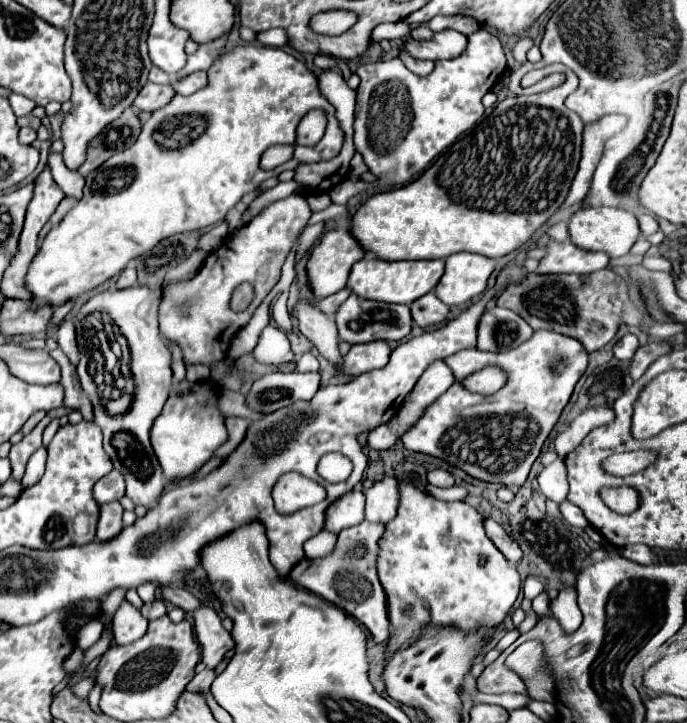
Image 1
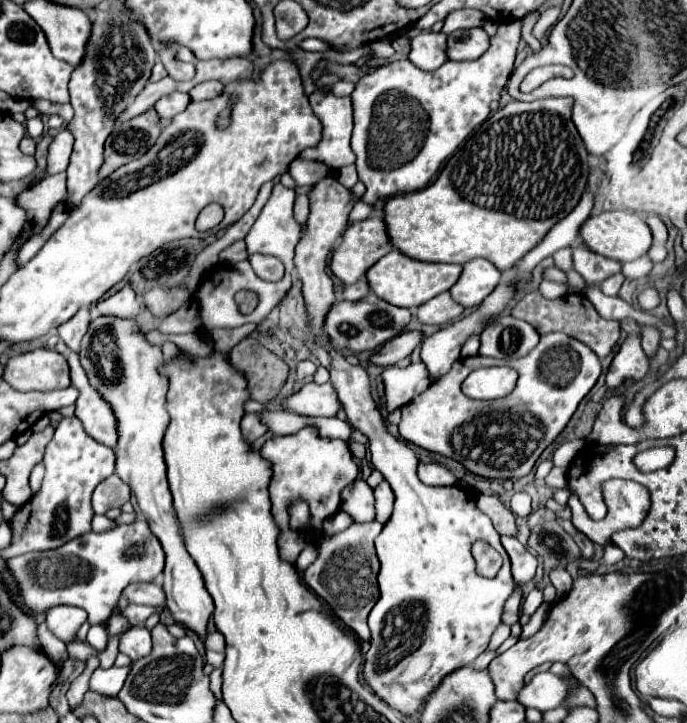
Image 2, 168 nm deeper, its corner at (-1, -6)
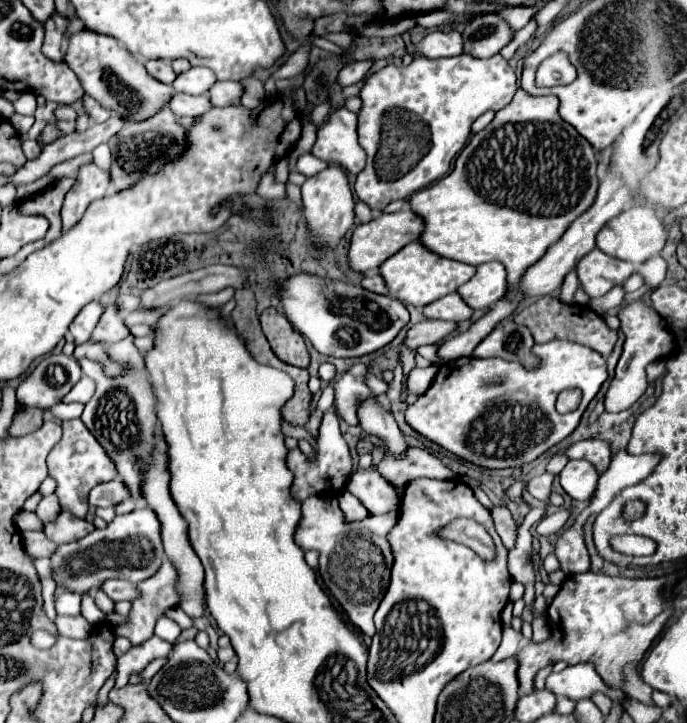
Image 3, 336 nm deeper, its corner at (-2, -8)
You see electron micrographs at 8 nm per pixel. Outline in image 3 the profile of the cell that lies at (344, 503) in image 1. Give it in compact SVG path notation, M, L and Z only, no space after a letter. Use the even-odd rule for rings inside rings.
M356 470L348 482L346 488L362 500L362 504L370 510L370 514L384 514L390 510L398 510L400 496L396 488L378 474L378 470Z

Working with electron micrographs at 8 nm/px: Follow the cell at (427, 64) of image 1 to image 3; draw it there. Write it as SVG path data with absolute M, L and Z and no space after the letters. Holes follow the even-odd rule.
M458 30L450 32L432 32L424 36L418 46L408 46L414 52L420 52L426 58L448 58L458 56L464 52L462 48L462 34Z

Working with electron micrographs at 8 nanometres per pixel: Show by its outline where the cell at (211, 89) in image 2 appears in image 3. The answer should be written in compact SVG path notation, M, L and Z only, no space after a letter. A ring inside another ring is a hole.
M216 82L208 94L214 106L220 106L220 108L238 106L244 94L244 86L240 82Z

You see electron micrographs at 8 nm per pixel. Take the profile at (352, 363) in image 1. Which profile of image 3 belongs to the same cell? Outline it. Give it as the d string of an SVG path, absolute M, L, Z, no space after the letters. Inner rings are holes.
M422 320L408 330L406 344L410 348L418 348L422 344L440 344L444 342L454 330L458 328L456 322L448 320Z

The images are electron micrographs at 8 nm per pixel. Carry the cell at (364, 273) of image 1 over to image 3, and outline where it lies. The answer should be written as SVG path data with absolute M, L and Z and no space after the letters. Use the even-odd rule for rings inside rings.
M410 242L380 266L380 274L386 280L390 296L412 306L426 306L446 294L456 292L464 282L468 282L474 276L474 272L476 272L474 266L466 266L464 262L442 258L430 252L422 242Z

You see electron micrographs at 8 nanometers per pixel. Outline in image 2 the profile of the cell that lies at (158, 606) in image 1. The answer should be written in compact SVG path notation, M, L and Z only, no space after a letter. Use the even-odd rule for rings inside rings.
M115 610L113 614L111 614L111 620L109 620L109 628L107 628L107 632L109 632L109 638L113 638L113 636L117 636L117 634L121 634L121 632L127 632L131 628L131 624Z

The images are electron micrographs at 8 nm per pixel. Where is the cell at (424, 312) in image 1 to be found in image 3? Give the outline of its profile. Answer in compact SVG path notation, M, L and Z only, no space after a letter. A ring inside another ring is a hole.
M458 292L448 294L428 306L424 306L424 316L426 318L438 318L438 320L454 320L454 322L464 322L472 316L472 308L464 304Z

